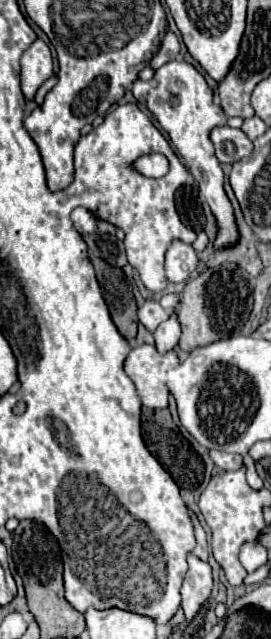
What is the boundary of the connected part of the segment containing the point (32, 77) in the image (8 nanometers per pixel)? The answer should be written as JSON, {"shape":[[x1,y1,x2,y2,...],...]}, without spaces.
{"shape":[[38,38,34,44,22,54,22,92,26,98,34,98,38,86,52,76,52,54,50,48]]}

